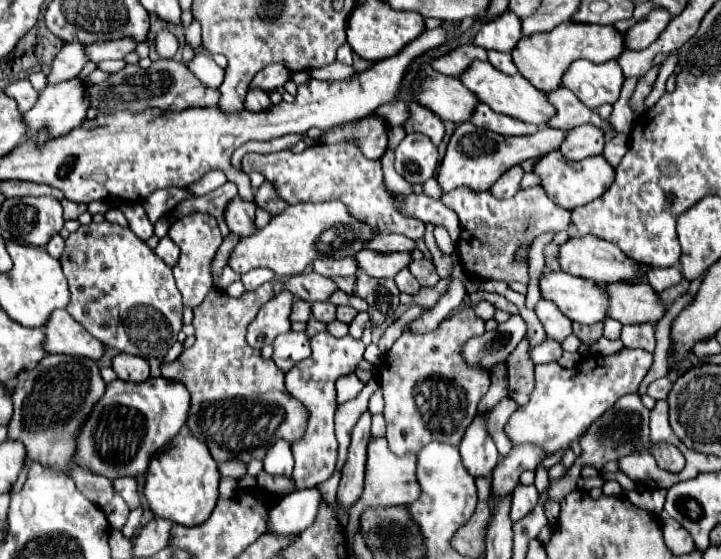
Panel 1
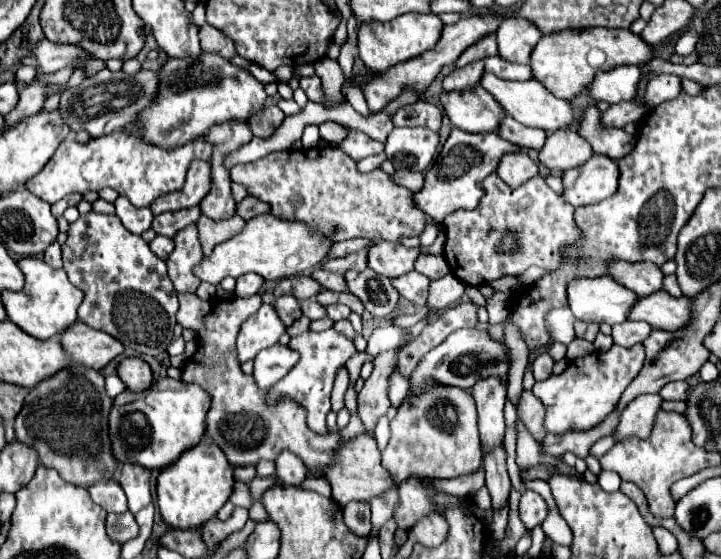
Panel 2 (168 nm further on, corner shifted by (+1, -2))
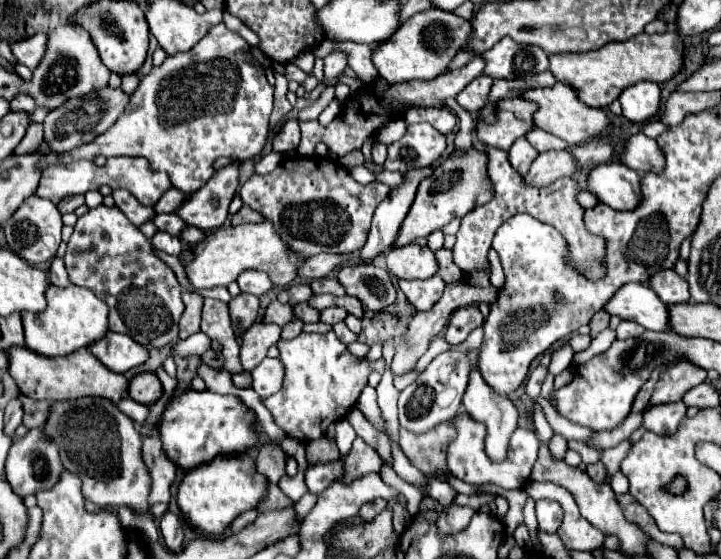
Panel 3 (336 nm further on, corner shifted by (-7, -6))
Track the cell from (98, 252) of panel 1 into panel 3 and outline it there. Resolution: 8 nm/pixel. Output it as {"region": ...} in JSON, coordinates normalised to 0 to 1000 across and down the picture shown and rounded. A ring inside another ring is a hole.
{"region":[[[139,365],[122,376],[103,401],[103,415],[94,429],[94,447],[89,458],[89,472],[100,508],[128,519],[141,540],[153,551],[153,590],[183,601],[189,612],[200,619],[222,623],[247,605],[247,572],[255,558],[255,540],[250,533],[250,508],[241,487],[211,454],[208,429],[186,404],[161,369]]]}

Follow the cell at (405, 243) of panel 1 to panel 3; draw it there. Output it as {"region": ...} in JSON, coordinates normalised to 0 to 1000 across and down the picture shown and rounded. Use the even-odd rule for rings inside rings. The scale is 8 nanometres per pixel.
{"region":[[[441,454],[433,458],[422,469],[422,476],[413,479],[413,497],[419,501],[438,501],[438,497],[452,497],[463,479],[472,476],[472,469],[477,465],[474,454]]]}

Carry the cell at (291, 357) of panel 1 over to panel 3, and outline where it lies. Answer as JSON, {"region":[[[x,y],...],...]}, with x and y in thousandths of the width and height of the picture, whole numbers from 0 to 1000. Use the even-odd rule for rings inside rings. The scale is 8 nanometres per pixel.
{"region":[[[366,640],[350,665],[350,698],[366,716],[391,691],[391,648],[386,640]]]}

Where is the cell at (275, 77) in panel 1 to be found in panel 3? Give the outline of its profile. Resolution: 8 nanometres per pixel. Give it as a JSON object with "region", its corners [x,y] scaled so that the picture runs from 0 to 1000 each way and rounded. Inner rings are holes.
{"region":[[[311,39],[297,43],[266,89],[233,100],[225,118],[211,122],[211,129],[194,143],[191,157],[180,172],[175,200],[169,200],[161,222],[136,243],[136,250],[128,250],[125,258],[97,272],[72,272],[53,290],[53,301],[61,304],[80,286],[89,293],[92,286],[108,283],[130,286],[133,279],[197,279],[205,286],[214,308],[230,308],[241,336],[255,347],[272,343],[297,315],[297,290],[305,279],[319,279],[338,290],[358,279],[372,250],[372,215],[380,193],[380,154],[372,150],[366,122],[355,111],[344,86],[347,79],[330,57],[316,54]]]}

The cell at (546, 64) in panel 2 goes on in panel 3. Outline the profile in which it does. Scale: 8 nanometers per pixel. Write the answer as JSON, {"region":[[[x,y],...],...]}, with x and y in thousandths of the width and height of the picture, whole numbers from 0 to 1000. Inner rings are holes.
{"region":[[[940,57],[921,61],[885,61],[868,75],[840,79],[824,93],[810,97],[768,97],[763,100],[763,129],[774,147],[793,154],[804,179],[824,193],[840,193],[849,186],[863,161],[879,147],[910,147],[921,150],[935,140],[949,114],[949,79]]]}

